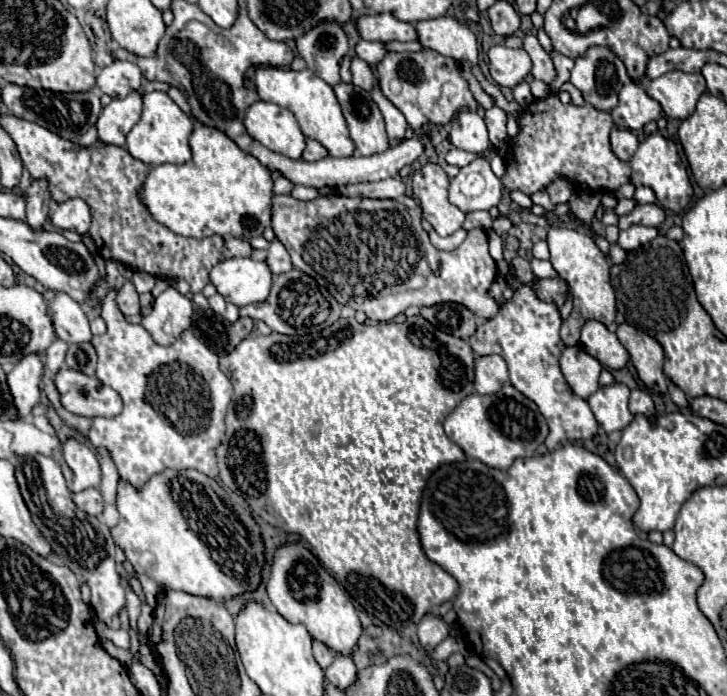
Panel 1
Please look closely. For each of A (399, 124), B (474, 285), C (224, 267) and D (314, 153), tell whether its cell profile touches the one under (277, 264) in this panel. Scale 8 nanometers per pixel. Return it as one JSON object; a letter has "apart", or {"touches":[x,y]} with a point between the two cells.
{"A":"apart","B":{"touches":[287,251]},"C":{"touches":[268,267]},"D":"apart"}

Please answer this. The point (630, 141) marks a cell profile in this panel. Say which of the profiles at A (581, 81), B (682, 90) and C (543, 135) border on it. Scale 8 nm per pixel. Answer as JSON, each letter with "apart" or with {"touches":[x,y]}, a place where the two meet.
{"A":"apart","B":"apart","C":{"touches":[611,148]}}

